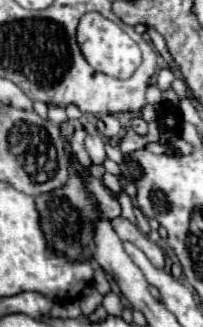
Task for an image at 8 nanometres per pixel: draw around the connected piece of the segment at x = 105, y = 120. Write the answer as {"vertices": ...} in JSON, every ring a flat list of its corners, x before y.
{"vertices":[[106,115,97,123,98,130,108,138,117,136,118,120,115,115]]}

